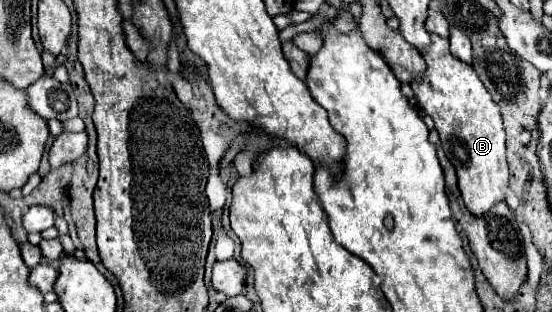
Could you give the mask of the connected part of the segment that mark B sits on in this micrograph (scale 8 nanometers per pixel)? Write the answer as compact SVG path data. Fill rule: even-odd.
M436 34L430 36L432 44L428 44L428 52L422 52L428 68L420 80L412 80L412 90L420 108L436 124L442 148L456 168L458 188L466 208L474 216L482 216L496 202L504 200L502 188L508 186L506 134L502 128L500 108L492 102L474 68L450 54L448 38Z

